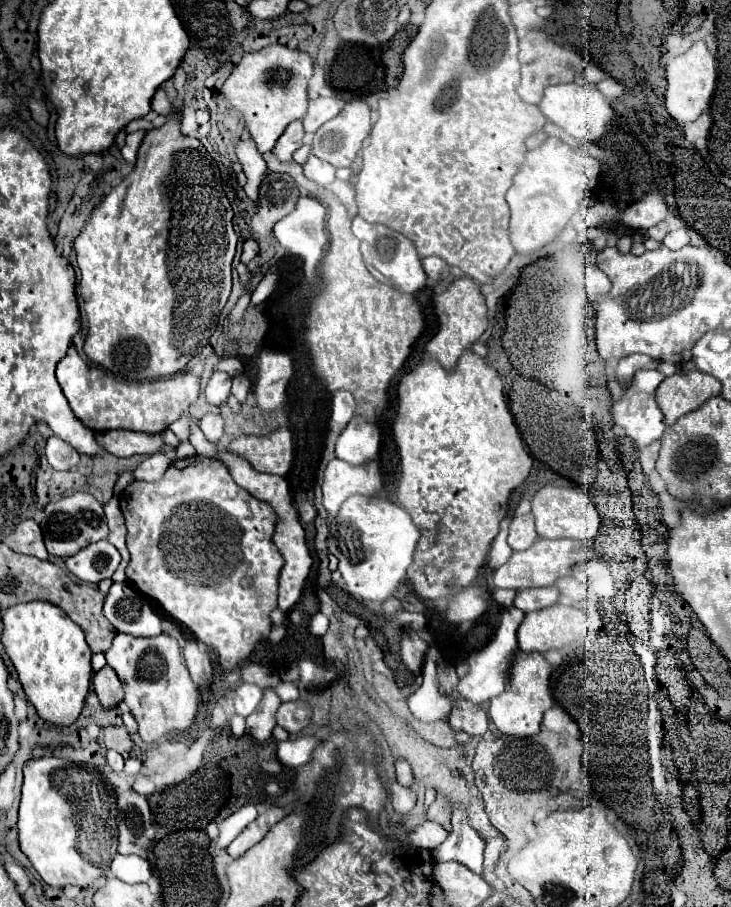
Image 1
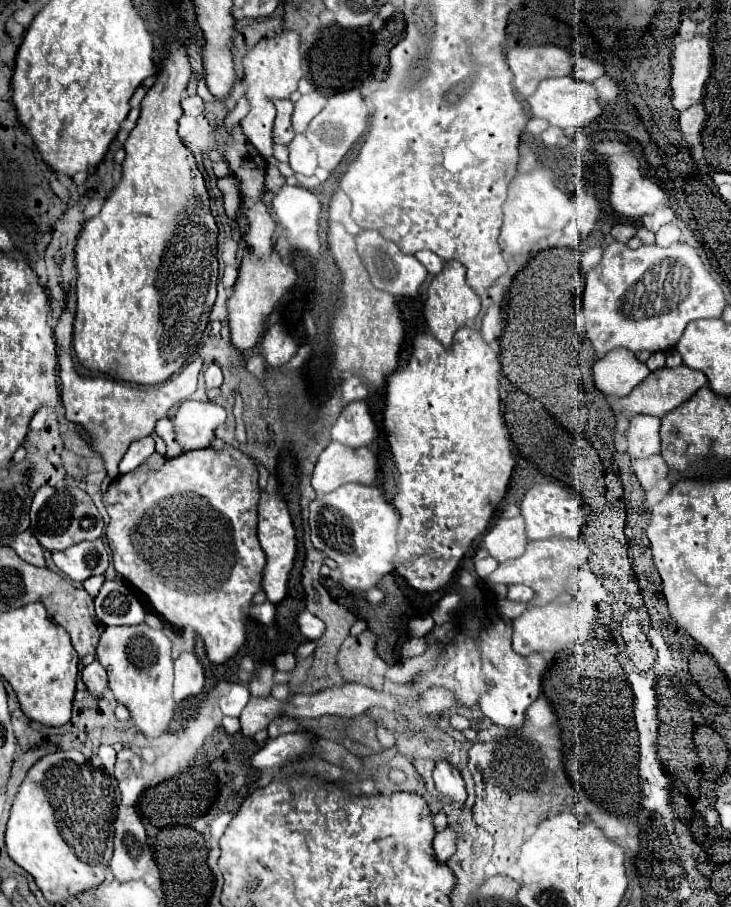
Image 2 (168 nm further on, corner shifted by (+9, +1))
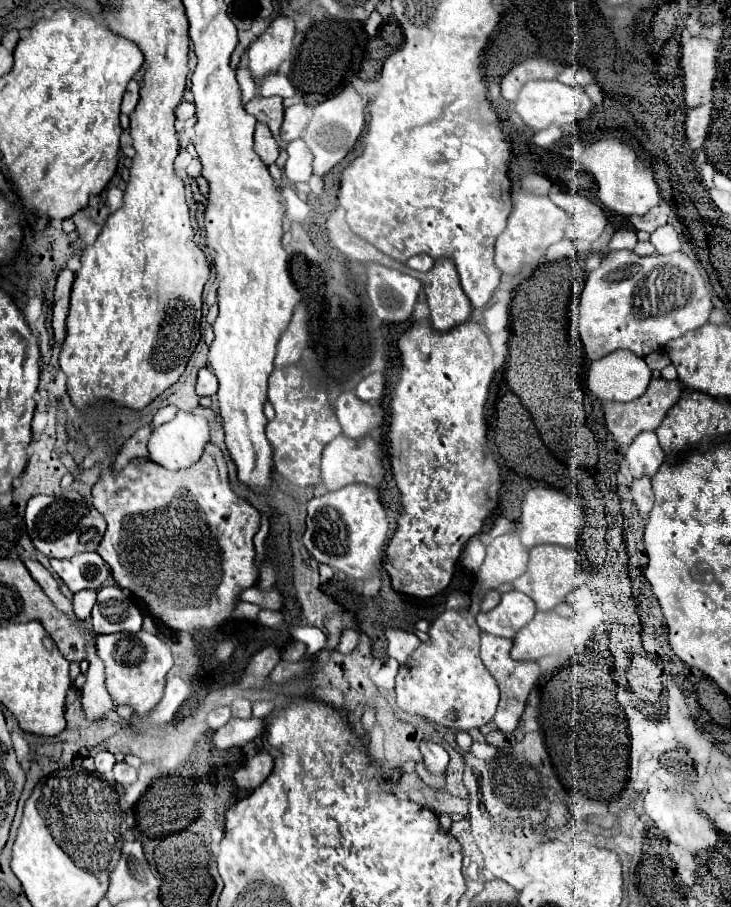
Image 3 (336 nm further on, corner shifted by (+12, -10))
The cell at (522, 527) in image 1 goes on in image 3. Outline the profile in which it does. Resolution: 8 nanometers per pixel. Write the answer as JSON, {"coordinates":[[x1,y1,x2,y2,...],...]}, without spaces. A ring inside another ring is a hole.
{"coordinates":[[513,530,509,534,503,534,499,538,495,538,495,540,491,540,487,544,487,558,485,558,481,570,479,570,479,578,477,578,477,584,475,584,473,594,471,594,471,610,477,612,483,596,489,590,497,590,501,584,513,582,515,578,519,578,525,572,525,568,527,568,527,548,521,544,517,530]]}

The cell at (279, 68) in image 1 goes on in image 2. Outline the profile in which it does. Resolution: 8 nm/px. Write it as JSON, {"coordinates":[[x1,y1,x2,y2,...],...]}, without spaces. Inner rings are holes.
{"coordinates":[[282,31,276,37,262,39,254,49,246,53,242,59,242,81,246,83,246,99,250,103,248,115,242,119,242,133,254,145,254,149,262,157,272,155,272,125,276,117,276,107,272,97,290,99,290,95,298,89,298,81,302,79,302,57,300,57,300,37,294,31]]}

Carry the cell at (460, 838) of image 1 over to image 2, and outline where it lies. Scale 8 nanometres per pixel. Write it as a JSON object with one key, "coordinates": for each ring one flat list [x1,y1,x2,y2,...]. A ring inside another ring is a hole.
{"coordinates":[[438,761,434,769,434,783,438,793,446,795,450,805,454,809,460,809,466,803,466,787,462,775,448,763,448,761]]}

